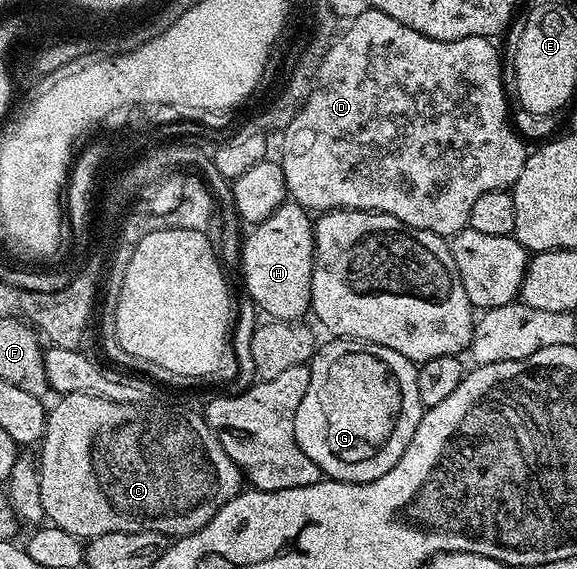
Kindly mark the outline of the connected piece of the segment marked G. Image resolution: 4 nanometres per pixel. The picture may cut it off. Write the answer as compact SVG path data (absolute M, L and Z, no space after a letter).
M332 337L318 347L315 357L309 365L309 388L305 388L305 397L297 408L297 416L293 420L293 432L301 452L317 464L320 475L332 482L372 482L397 460L409 448L409 440L413 440L413 432L417 432L417 424L423 418L424 407L421 396L417 396L417 366L409 361L401 352L393 352L393 348L385 348L372 342L357 342L353 338Z

